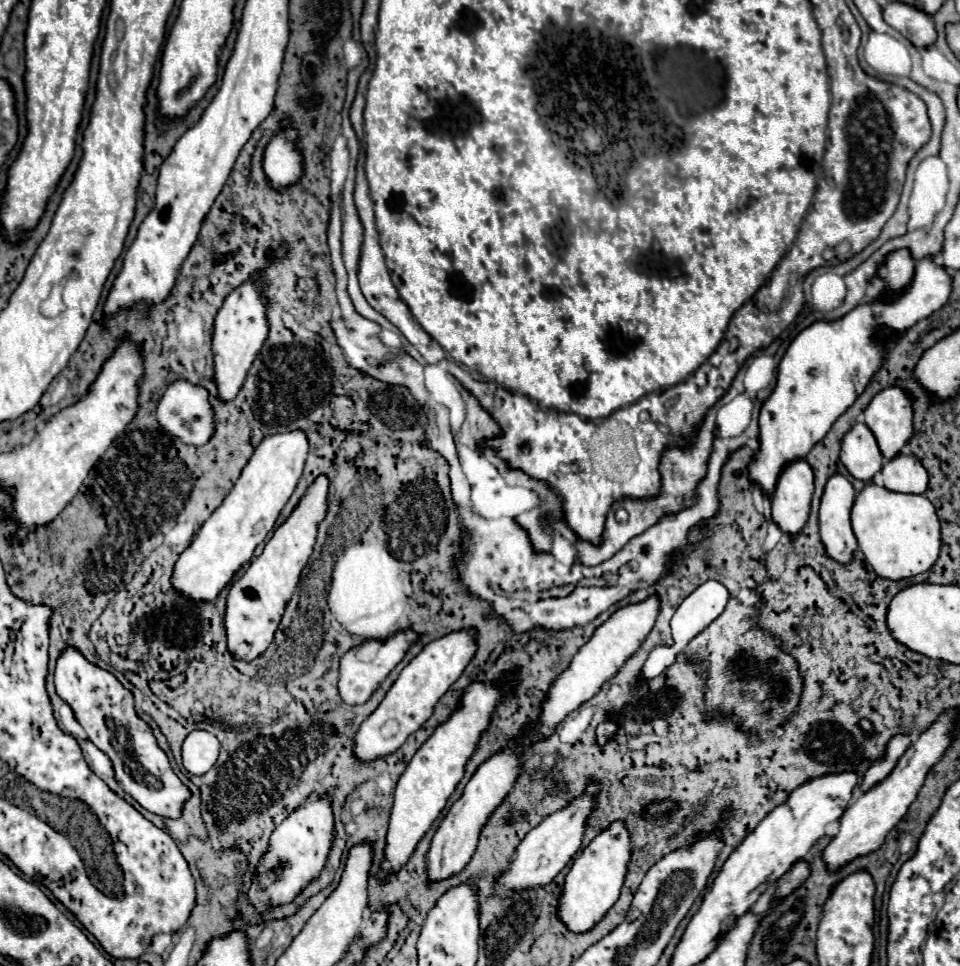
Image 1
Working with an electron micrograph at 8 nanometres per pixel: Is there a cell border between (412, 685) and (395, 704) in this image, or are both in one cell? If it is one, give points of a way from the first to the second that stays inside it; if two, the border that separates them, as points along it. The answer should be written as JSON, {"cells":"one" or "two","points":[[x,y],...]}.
{"cells":"one","points":[[403,693]]}

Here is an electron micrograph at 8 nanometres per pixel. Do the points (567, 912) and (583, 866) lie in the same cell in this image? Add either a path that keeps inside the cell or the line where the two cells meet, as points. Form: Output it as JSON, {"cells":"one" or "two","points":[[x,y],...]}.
{"cells":"one","points":[[575,889]]}

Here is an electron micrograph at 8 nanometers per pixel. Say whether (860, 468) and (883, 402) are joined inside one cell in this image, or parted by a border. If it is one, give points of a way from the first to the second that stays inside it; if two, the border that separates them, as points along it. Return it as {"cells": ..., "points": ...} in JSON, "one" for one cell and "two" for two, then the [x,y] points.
{"cells":"two","points":[[861,420],[866,422],[870,431],[874,434],[878,447],[886,461]]}

